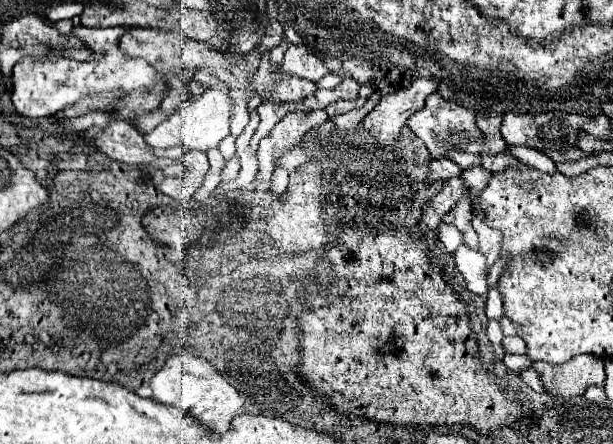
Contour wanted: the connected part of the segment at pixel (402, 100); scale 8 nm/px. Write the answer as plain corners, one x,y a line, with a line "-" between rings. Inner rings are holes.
417,77
403,91
393,91
380,99
378,105
363,120
365,131
375,139
391,141
405,126
411,113
417,113
425,105
425,97
437,91
441,85
435,77

